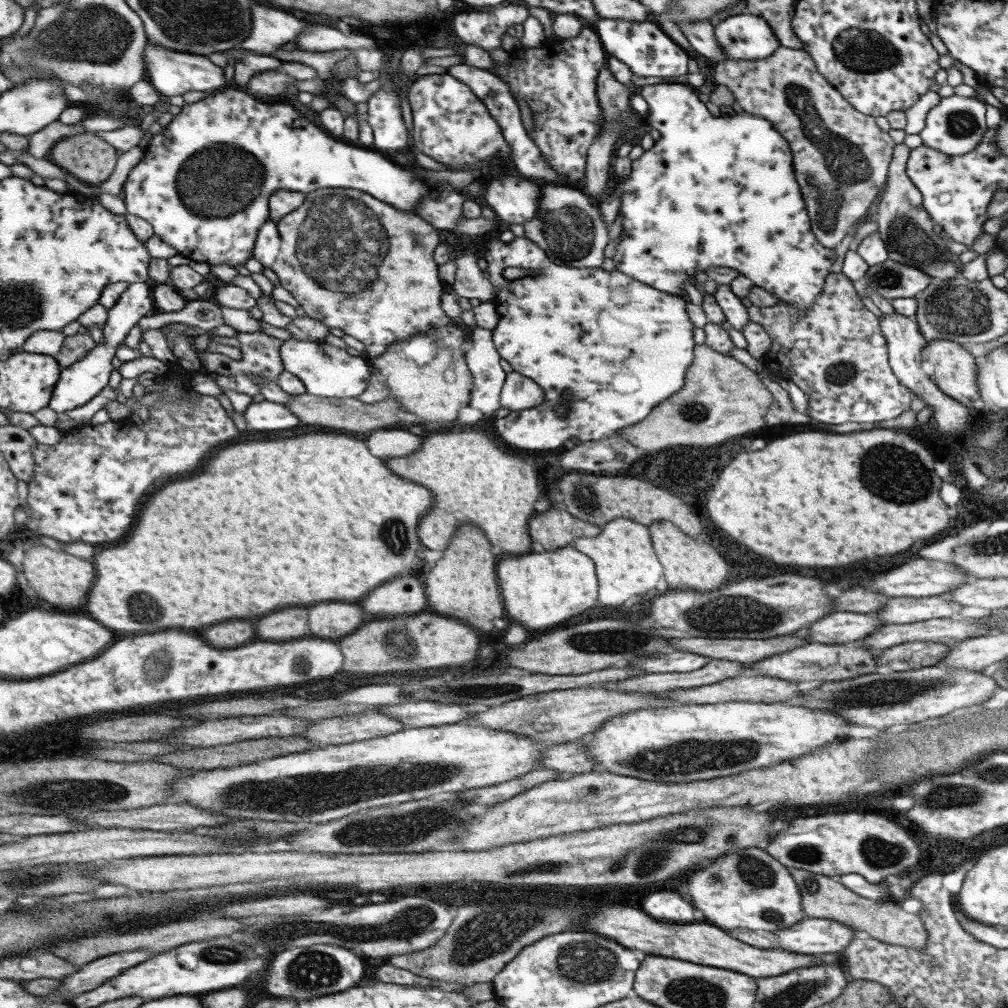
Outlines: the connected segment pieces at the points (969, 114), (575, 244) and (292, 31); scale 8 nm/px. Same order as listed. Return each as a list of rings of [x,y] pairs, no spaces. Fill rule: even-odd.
[[[940,97],[939,102],[927,112],[924,127],[918,132],[922,144],[949,156],[973,150],[987,130],[984,119],[985,105],[975,97]]]
[[[539,184],[539,212],[523,224],[524,238],[531,240],[558,266],[599,268],[604,262],[603,250],[607,246],[607,228],[581,186]]]
[[[251,6],[251,30],[240,42],[243,50],[249,50],[261,56],[273,56],[282,44],[293,40],[299,30],[305,28],[305,22],[293,18],[279,10]]]

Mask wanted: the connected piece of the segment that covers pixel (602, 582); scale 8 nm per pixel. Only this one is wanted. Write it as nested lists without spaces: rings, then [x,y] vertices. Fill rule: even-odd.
[[[613,518],[600,527],[599,534],[592,537],[574,538],[571,545],[594,562],[599,606],[621,606],[625,602],[639,602],[649,599],[659,584],[663,569],[654,553],[648,527],[627,520]],[[637,596],[647,598],[633,600]]]

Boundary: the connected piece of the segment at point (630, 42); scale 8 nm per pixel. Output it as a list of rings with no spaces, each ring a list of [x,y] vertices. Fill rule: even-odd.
[[[601,18],[593,26],[593,30],[602,42],[607,56],[615,57],[623,62],[636,77],[665,79],[687,73],[686,51],[670,39],[653,20],[631,22],[618,18]]]

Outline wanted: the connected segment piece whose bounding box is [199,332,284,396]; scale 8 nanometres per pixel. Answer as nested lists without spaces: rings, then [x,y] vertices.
[[[238,332],[235,338],[240,343],[240,360],[233,360],[220,353],[205,353],[203,362],[201,363],[200,372],[209,375],[222,388],[224,393],[226,390],[234,390],[253,396],[260,392],[260,386],[256,383],[256,378],[262,380],[276,380],[276,376],[283,371],[282,360],[279,358],[278,348],[283,345],[283,340],[266,336],[259,332]]]

